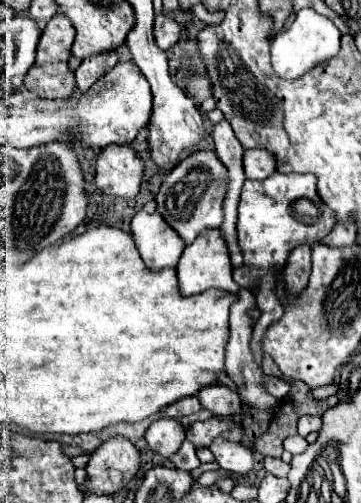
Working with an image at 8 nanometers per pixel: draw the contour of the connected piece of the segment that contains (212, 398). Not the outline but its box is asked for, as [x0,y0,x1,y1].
[198,385,240,415]

